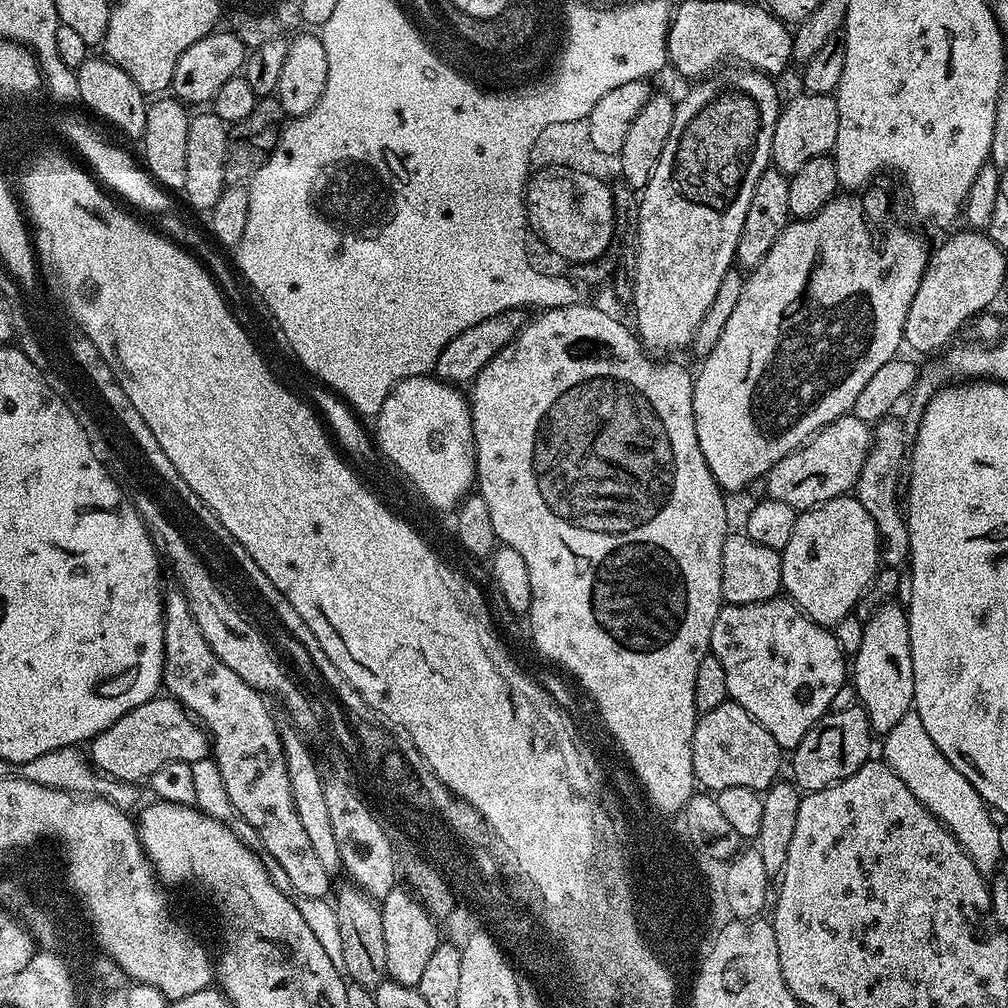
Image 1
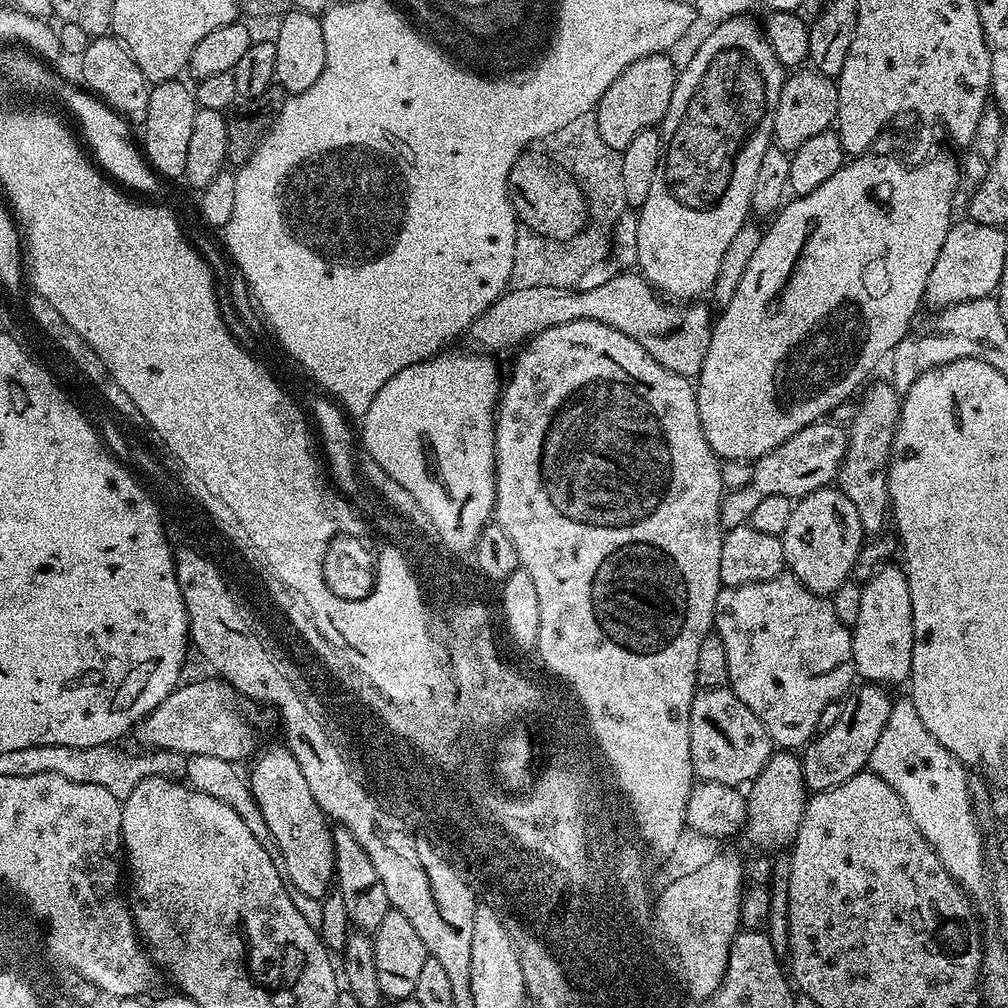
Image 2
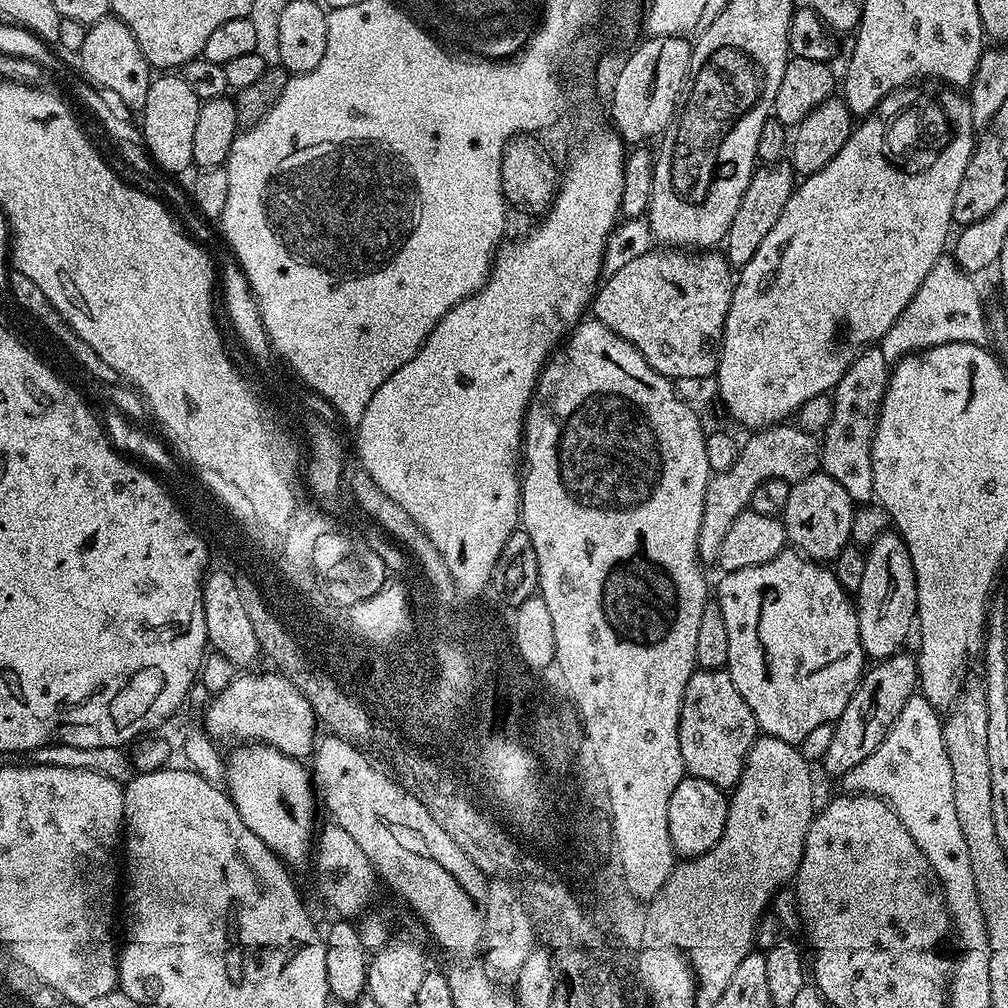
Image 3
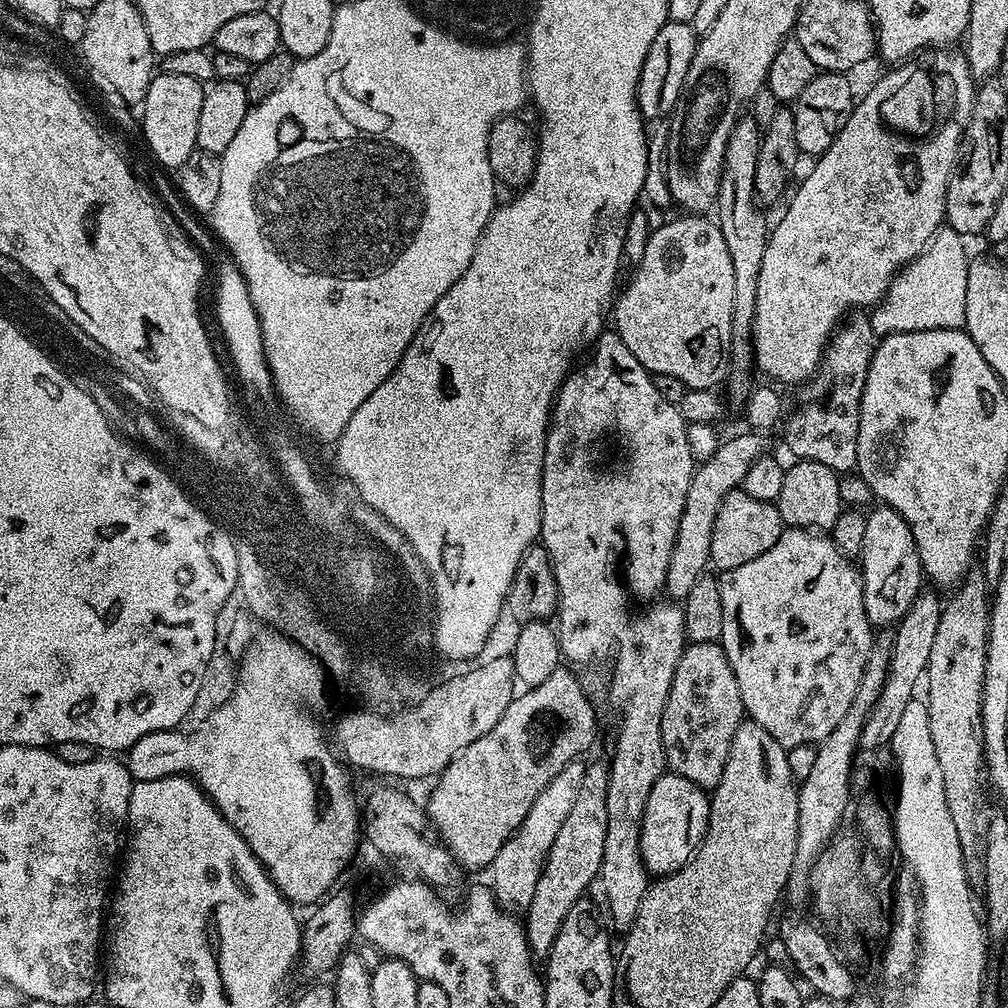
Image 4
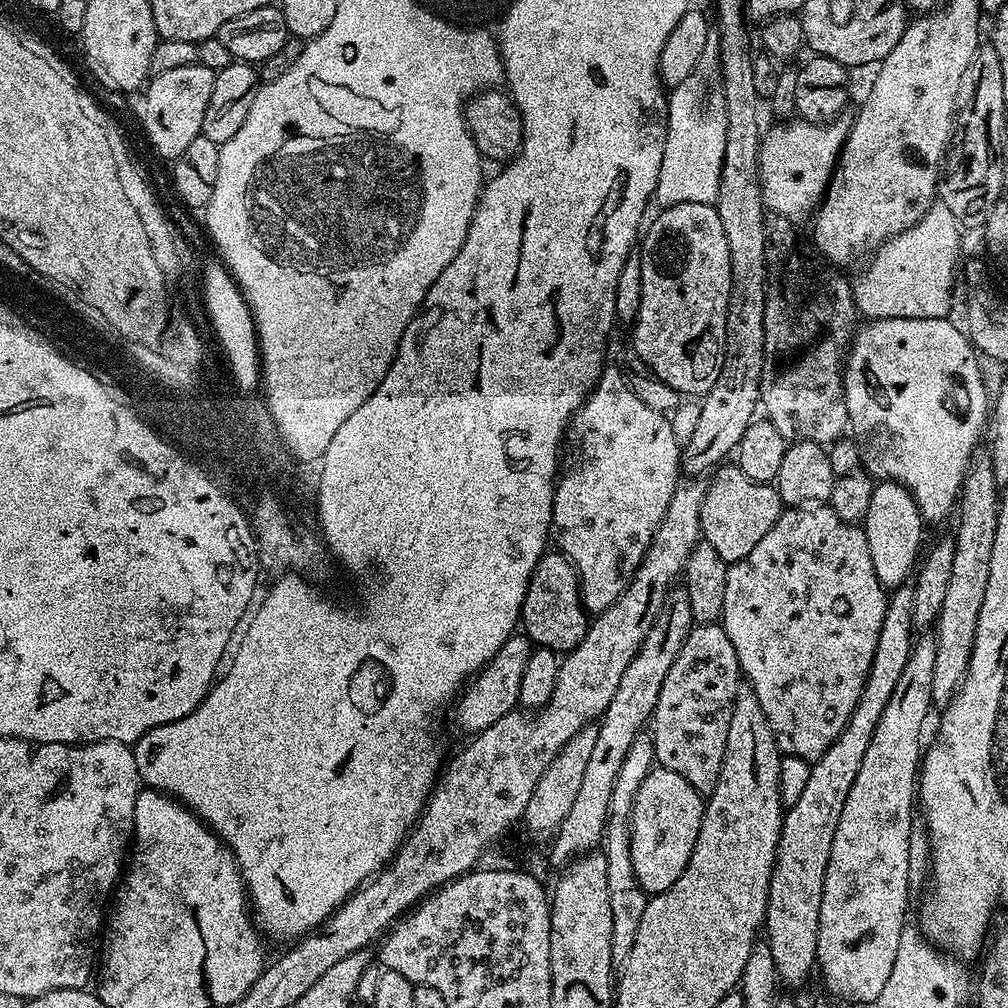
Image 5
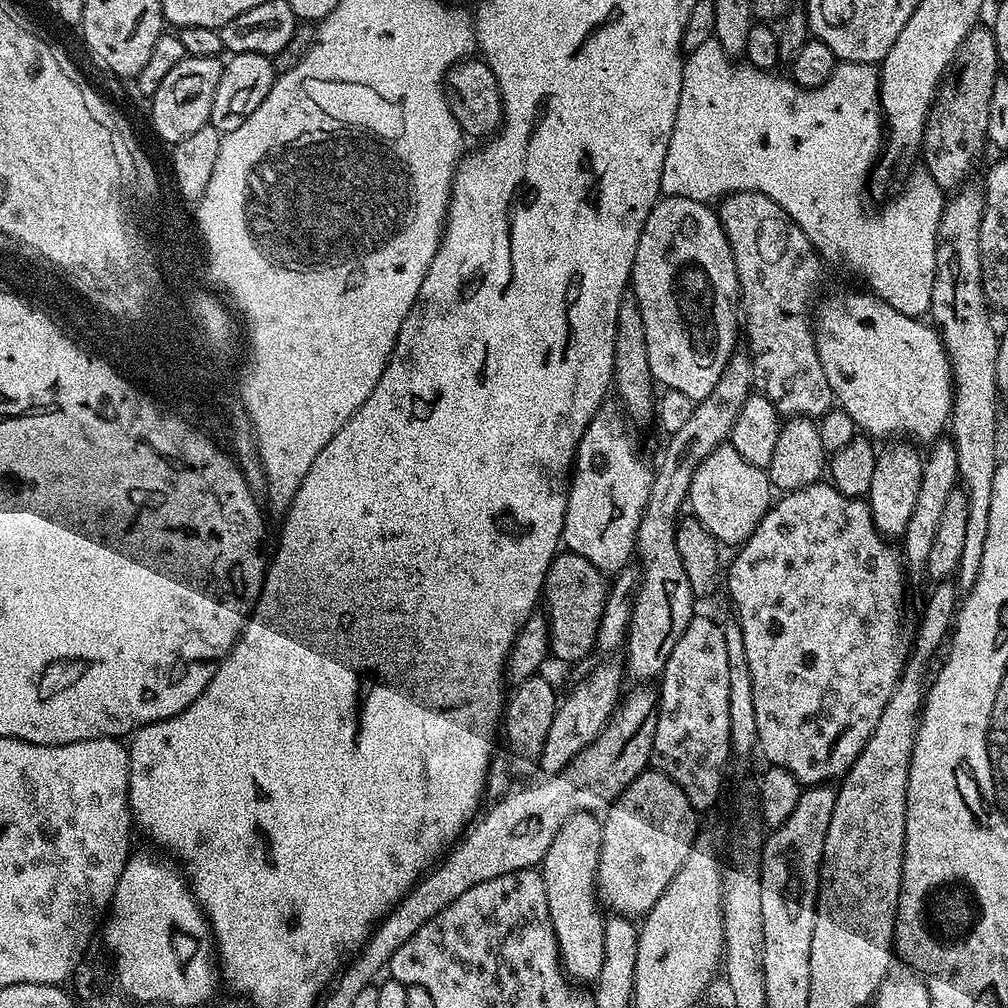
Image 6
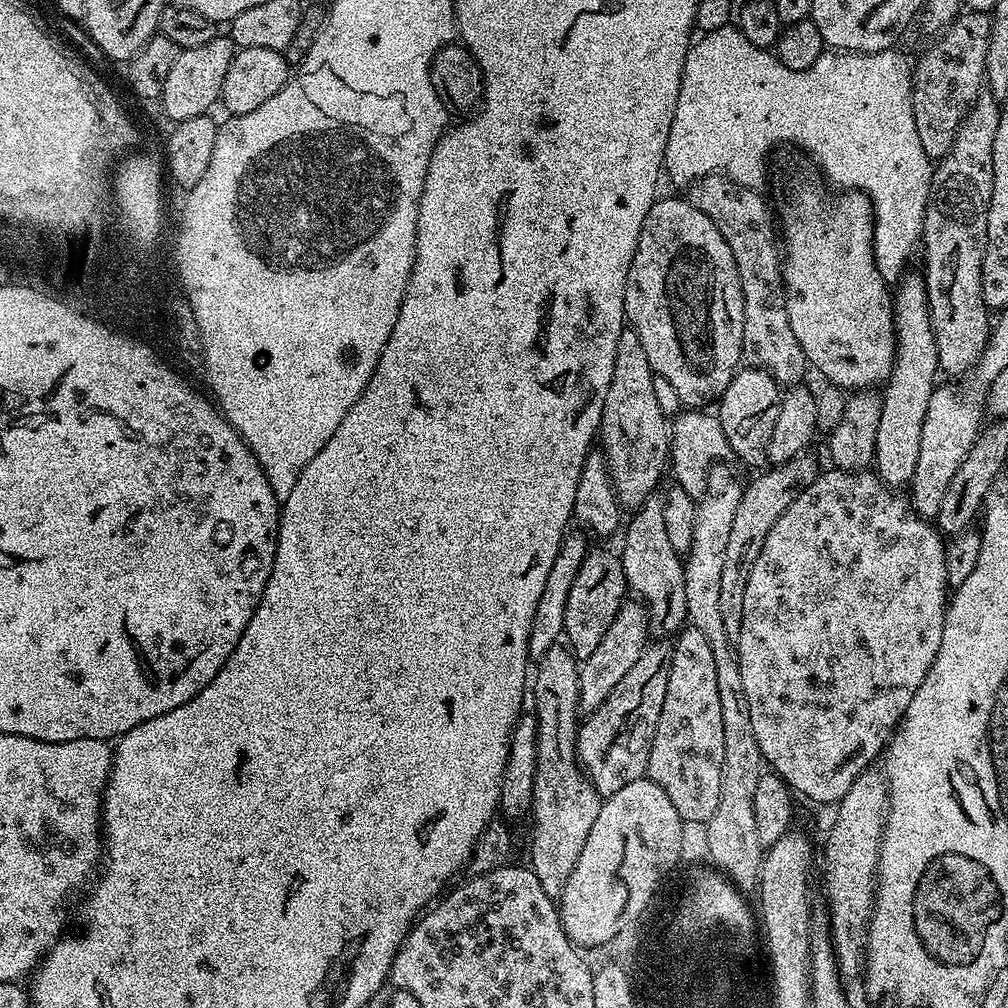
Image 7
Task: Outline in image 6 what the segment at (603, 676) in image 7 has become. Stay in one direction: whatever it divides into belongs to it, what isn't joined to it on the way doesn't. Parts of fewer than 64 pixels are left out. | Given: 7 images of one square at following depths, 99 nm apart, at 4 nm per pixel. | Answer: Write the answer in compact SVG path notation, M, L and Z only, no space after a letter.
M617 664L600 665L565 700L563 697L559 701L538 761L538 766L545 771L545 775L556 775L561 772L578 753L589 748L601 730L608 725L608 719L612 717L622 699L620 683L625 683L626 680L625 669Z

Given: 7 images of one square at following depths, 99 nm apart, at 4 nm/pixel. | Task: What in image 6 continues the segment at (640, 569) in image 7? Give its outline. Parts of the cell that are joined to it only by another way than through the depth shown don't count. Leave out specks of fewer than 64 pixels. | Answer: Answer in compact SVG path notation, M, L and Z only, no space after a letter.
M737 350L726 362L726 370L722 370L722 378L718 378L714 390L710 390L706 398L695 401L690 418L677 433L667 437L668 445L665 446L660 461L655 461L650 498L636 531L635 555L638 560L640 556L644 568L642 567L640 582L634 593L632 621L628 627L626 647L623 649L623 663L626 665L629 681L652 682L663 676L666 658L670 658L678 638L682 638L682 630L686 630L686 626L692 621L694 595L678 550L675 549L677 523L686 508L694 470L698 470L700 463L718 445L731 437L738 410L742 410L746 398L753 395L753 392L752 357L747 351Z

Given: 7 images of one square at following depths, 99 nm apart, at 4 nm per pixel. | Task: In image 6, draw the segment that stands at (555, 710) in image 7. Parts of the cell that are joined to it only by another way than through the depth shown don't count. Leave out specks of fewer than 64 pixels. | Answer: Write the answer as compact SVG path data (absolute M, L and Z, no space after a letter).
M574 813L566 818L554 836L554 842L550 842L550 850L546 850L542 865L546 906L550 906L550 922L560 951L560 967L569 981L580 986L591 985L598 978L598 970L602 970L605 917L600 916L598 907L596 867L603 833L601 821L593 813Z

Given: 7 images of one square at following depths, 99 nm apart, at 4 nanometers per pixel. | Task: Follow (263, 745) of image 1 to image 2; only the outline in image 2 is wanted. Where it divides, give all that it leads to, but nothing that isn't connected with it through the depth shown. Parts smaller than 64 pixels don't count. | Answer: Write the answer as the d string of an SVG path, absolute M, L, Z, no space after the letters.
M285 746L262 752L251 761L252 773L246 776L248 789L256 800L258 810L262 810L266 826L270 826L270 834L286 857L286 870L294 886L298 886L302 894L324 898L334 880L333 829L318 802L314 802L314 794L310 794L310 786L306 786L306 778L294 754L290 754Z

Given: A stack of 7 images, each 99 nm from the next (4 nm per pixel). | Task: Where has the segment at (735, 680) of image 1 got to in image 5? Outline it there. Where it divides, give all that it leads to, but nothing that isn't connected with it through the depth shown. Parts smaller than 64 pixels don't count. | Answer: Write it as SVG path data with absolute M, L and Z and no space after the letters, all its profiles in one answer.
M792 506L781 511L778 522L770 526L770 531L763 536L762 542L758 542L758 546L754 546L754 550L750 550L746 558L728 565L722 623L730 642L734 642L743 679L752 685L754 694L758 696L758 706L762 706L762 714L766 714L766 722L783 755L815 762L836 741L838 734L842 734L850 714L854 714L854 706L858 706L858 698L862 698L862 690L874 662L874 649L878 647L878 634L882 630L882 618L886 614L887 605L886 589L874 574L874 562L870 562L870 546L866 546L863 527L842 522L842 518L838 518L838 514L834 514L834 510L827 506Z

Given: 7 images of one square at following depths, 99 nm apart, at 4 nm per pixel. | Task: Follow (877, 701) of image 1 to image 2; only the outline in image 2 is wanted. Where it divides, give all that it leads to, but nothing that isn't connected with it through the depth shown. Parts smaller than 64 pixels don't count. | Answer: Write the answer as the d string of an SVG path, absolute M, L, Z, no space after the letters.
M889 562L879 568L862 584L862 607L858 610L858 622L851 625L852 665L861 681L893 686L909 679L912 674L914 650L914 622L908 575L903 567Z

